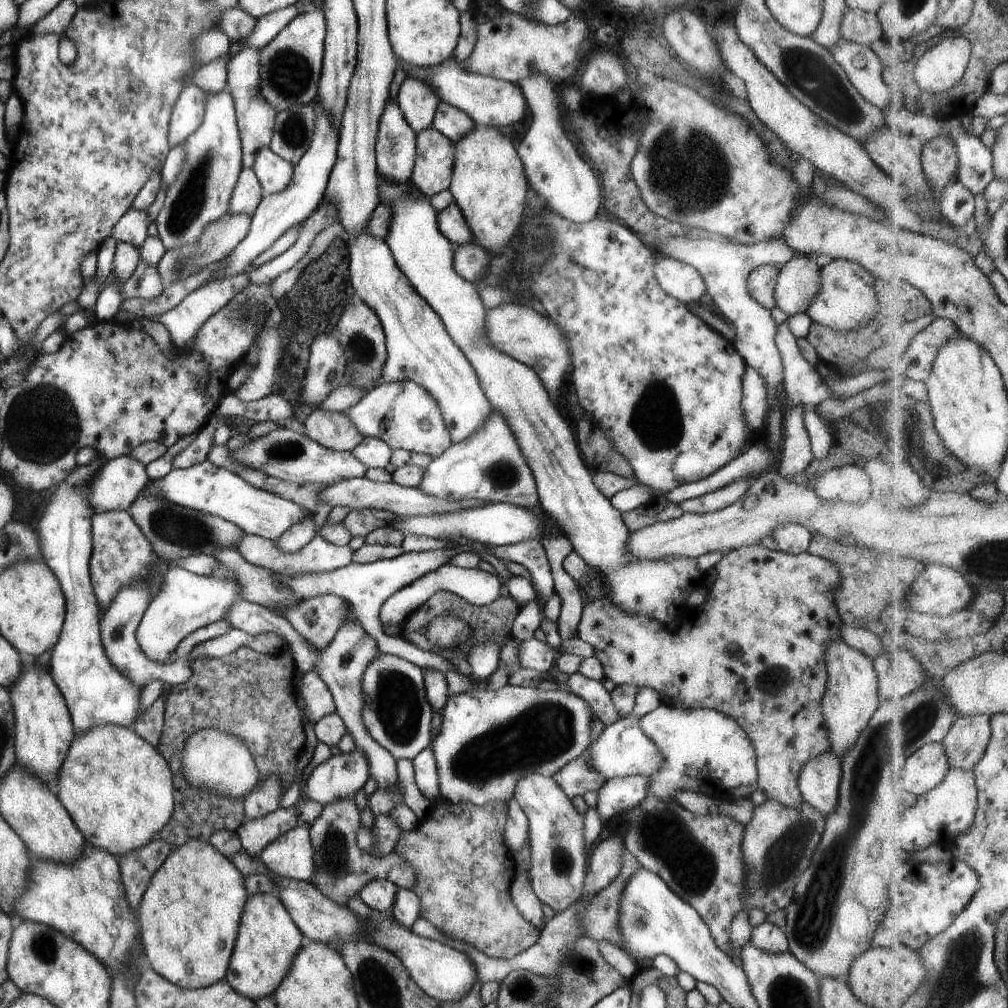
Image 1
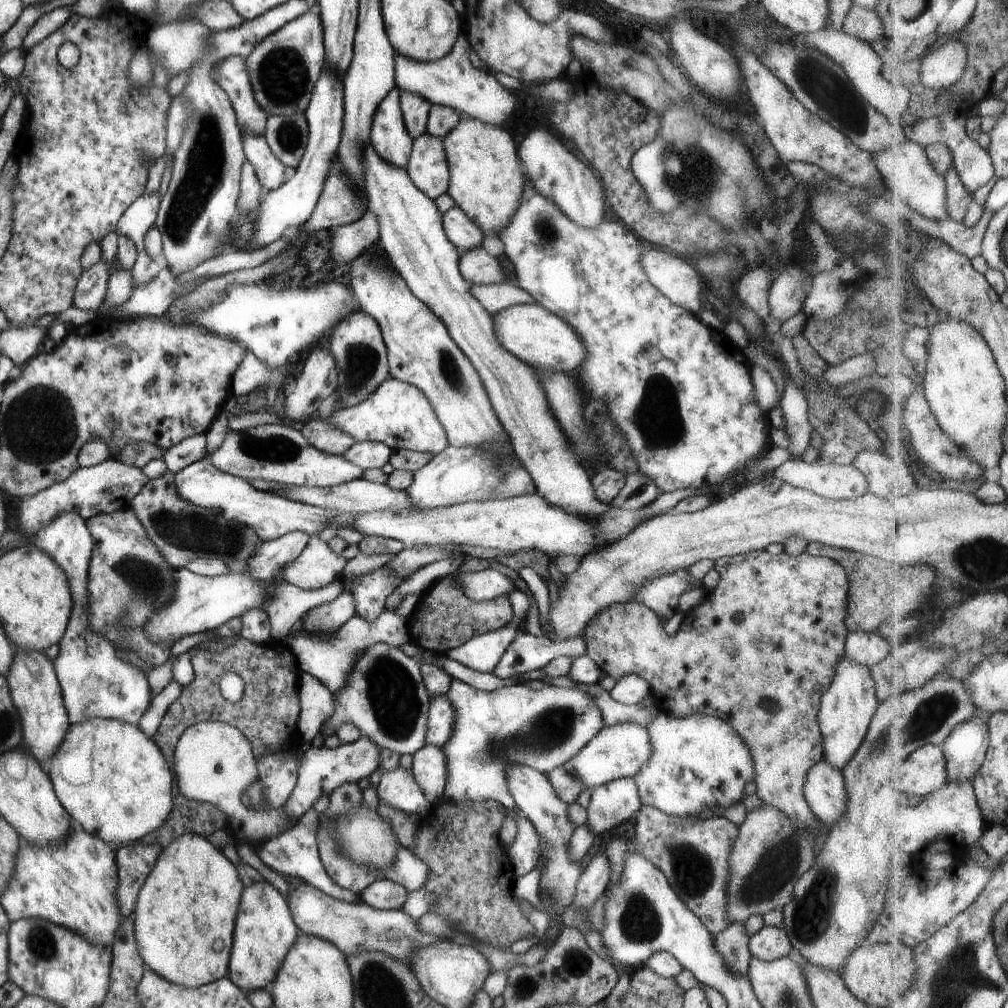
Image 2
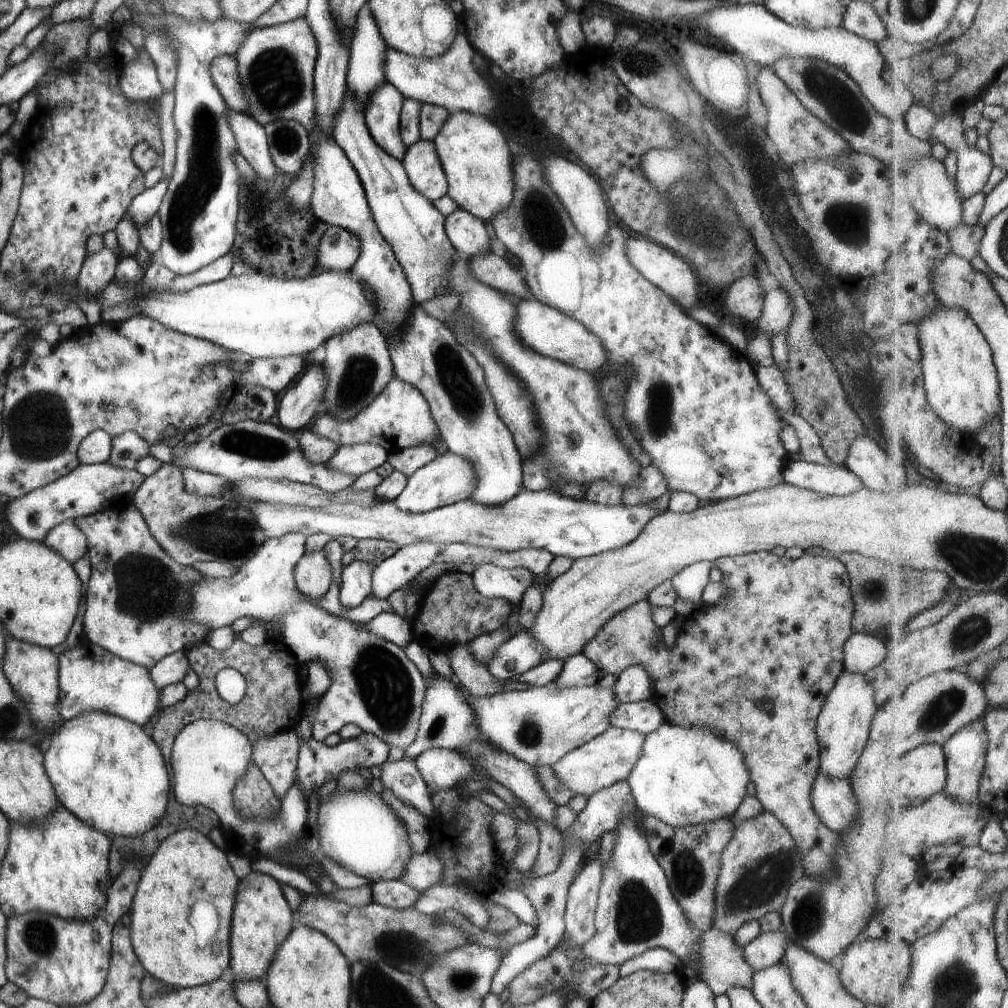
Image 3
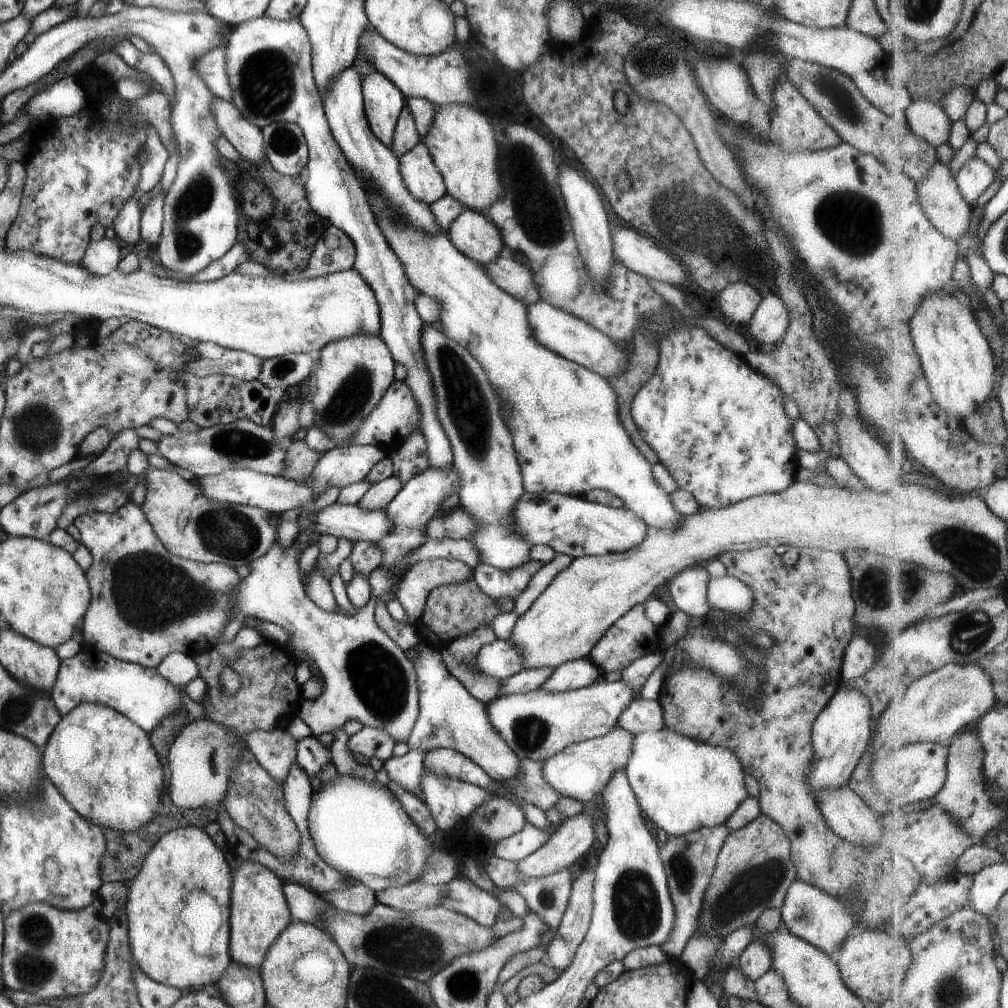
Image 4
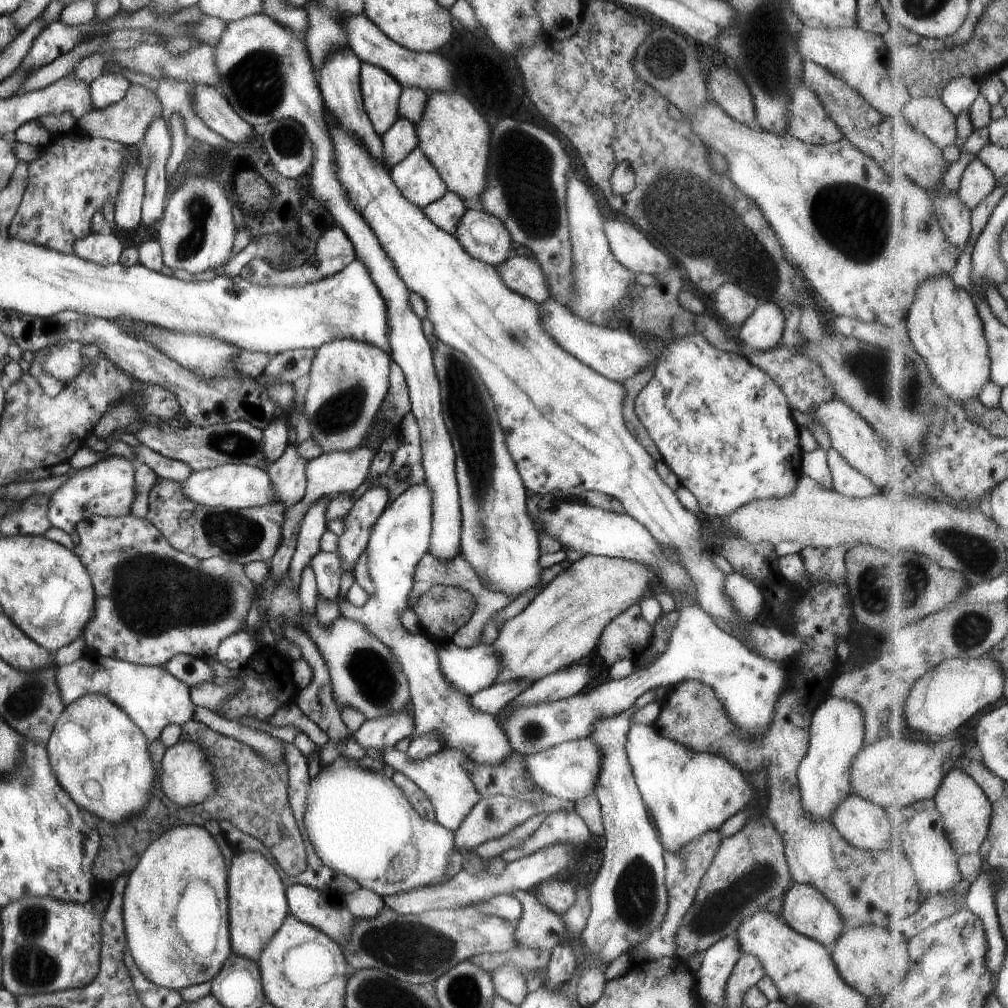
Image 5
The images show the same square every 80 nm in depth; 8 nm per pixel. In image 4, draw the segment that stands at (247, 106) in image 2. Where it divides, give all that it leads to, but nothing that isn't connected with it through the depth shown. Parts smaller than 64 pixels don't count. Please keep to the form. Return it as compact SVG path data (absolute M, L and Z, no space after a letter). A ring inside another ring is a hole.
M223 47L207 51L196 63L194 69L207 85L213 96L231 102L232 88L229 86L225 70L225 53Z

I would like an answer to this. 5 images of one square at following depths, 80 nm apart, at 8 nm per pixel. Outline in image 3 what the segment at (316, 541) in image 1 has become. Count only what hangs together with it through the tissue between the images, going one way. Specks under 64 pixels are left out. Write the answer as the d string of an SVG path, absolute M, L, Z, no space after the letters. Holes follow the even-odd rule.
M323 549L303 553L295 563L292 575L297 590L310 599L320 597L332 583L331 567Z

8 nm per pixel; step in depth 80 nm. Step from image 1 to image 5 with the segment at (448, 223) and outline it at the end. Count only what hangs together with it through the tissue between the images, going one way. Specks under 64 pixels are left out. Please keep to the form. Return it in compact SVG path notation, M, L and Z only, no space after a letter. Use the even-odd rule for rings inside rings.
M465 209L453 236L471 258L491 266L500 265L507 258L512 242L498 218L472 209Z

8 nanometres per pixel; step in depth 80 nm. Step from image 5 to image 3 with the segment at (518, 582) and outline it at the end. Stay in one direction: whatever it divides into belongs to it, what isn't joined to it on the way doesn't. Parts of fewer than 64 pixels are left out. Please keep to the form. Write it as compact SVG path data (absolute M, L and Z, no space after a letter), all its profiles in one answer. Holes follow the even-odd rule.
M418 303L412 306L404 329L401 329L399 334L384 336L384 339L388 346L394 376L400 381L413 385L424 396L445 448L458 454L459 457L470 460L470 465L473 465L476 482L467 499L482 505L500 505L500 502L505 502L516 495L522 488L521 458L511 433L496 413L482 368L473 355L457 342L445 322L426 314Z

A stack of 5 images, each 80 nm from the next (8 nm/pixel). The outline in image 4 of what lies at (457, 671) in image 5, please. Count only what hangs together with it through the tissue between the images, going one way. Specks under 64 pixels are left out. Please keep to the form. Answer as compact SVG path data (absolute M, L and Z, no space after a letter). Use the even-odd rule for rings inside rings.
M496 638L479 648L474 667L478 673L502 681L522 669L522 650L513 641Z

